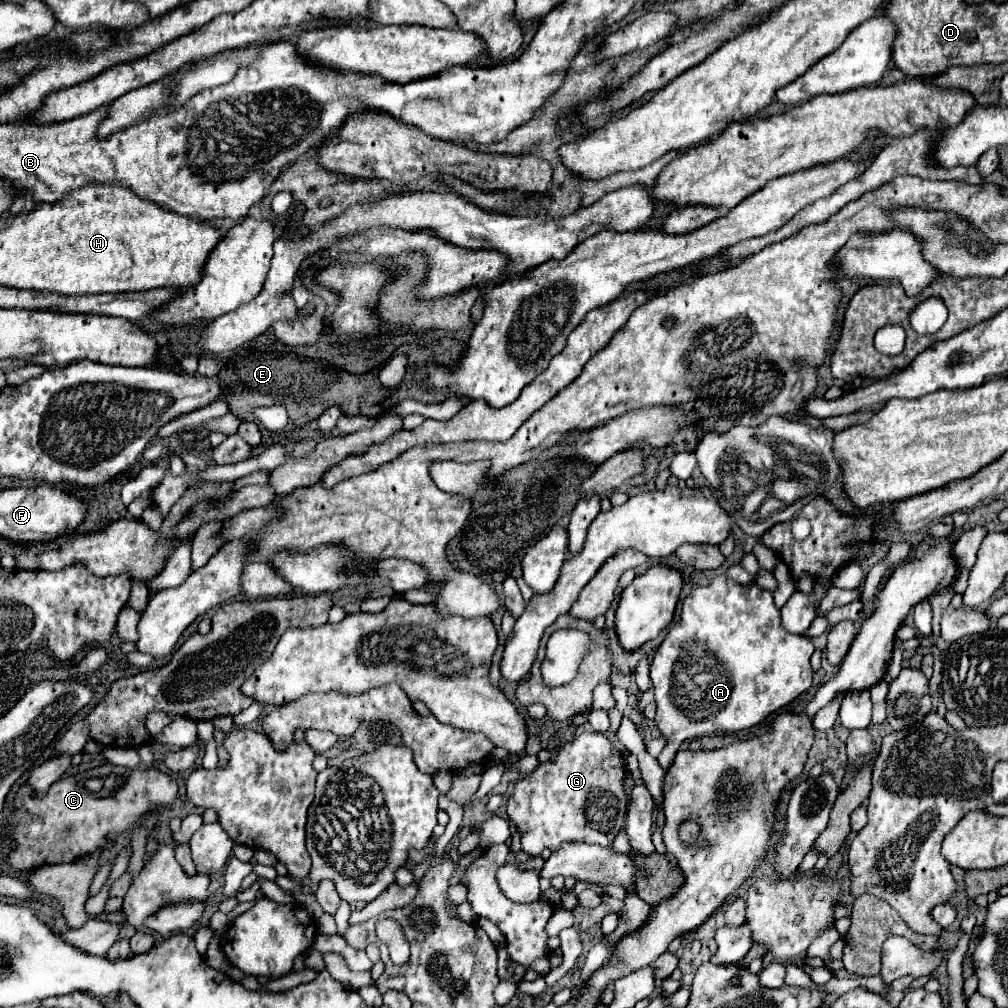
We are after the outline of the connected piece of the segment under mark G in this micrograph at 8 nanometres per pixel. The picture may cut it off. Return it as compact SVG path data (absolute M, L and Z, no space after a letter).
M587 730L587 732L579 734L577 738L565 742L553 760L541 764L531 776L521 778L515 784L511 796L507 798L507 804L505 804L507 816L521 834L523 852L537 856L543 848L555 850L555 848L559 848L561 842L567 842L567 840L611 846L615 836L621 832L625 814L627 814L629 798L623 788L627 774L629 774L629 770L625 766L623 750L605 734Z

